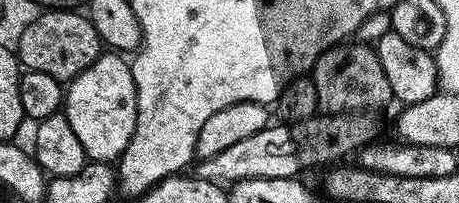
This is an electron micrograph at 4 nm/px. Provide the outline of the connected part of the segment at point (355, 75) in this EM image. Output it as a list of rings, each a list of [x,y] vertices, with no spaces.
[[[344,41],[330,47],[315,62],[313,78],[317,85],[319,111],[324,115],[374,112],[377,107],[383,107],[393,99],[374,46],[366,43]]]

